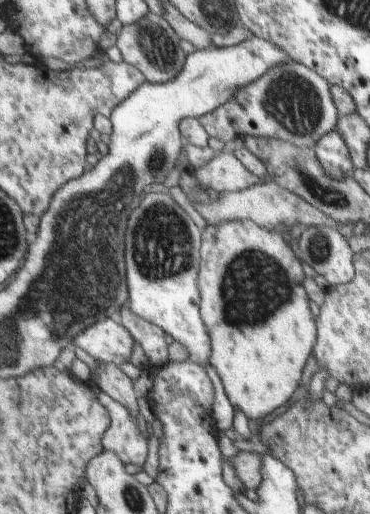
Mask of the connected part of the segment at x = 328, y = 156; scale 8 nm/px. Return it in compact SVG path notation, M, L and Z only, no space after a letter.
M334 129L315 144L313 149L321 168L335 180L343 180L354 171L347 144Z

